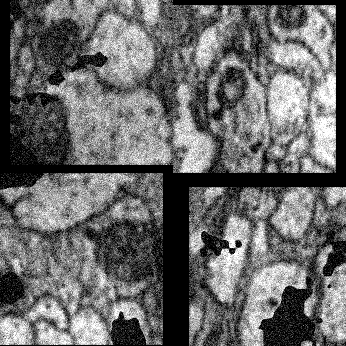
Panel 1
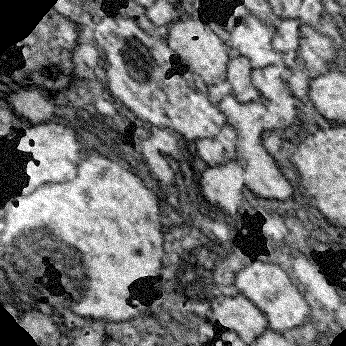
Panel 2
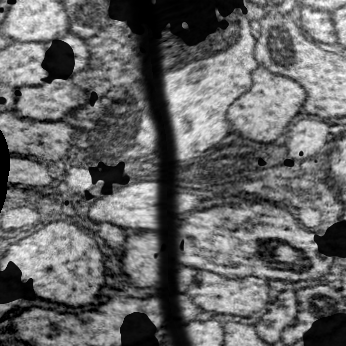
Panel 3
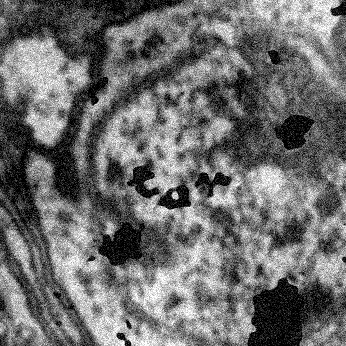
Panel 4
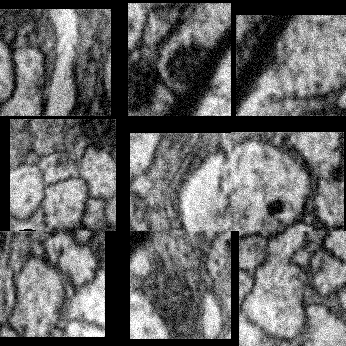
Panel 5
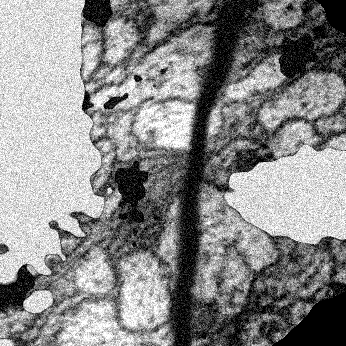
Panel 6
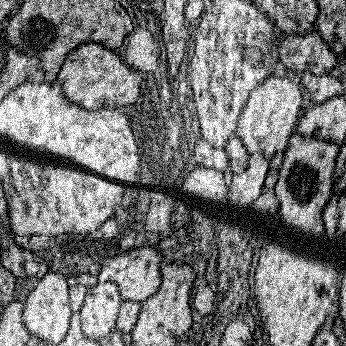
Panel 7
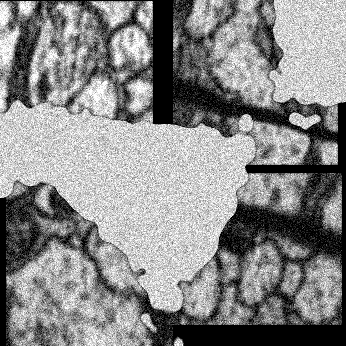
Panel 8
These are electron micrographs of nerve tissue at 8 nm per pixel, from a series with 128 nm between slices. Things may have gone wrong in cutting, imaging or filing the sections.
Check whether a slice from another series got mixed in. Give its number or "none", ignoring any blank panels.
4

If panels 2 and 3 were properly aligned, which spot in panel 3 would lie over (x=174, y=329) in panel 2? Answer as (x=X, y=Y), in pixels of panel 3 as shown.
(x=107, y=83)

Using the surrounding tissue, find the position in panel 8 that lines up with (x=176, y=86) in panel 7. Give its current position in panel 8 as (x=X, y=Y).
(x=4, y=83)

